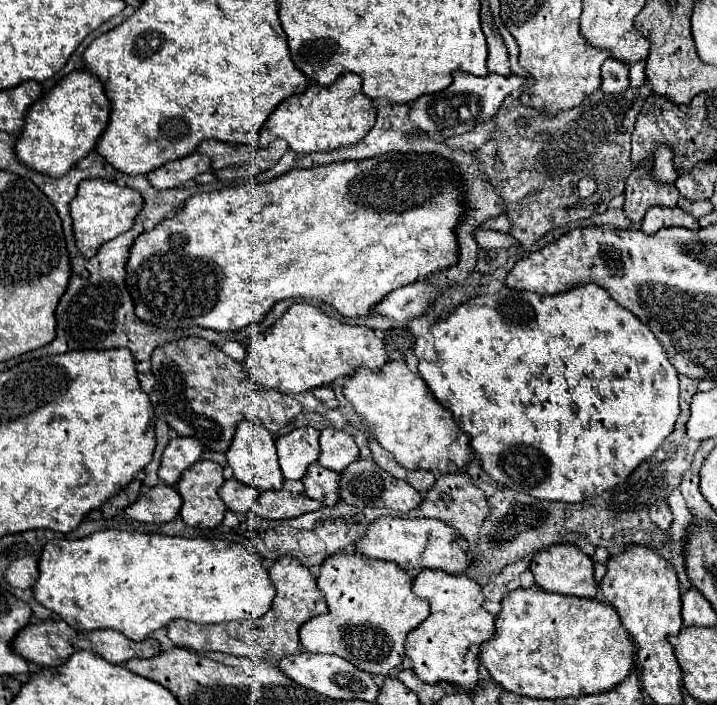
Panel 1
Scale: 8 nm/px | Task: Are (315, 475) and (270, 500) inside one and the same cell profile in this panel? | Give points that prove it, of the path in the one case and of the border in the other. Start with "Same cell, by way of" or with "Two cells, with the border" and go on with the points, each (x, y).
Two cells, with the border (301, 480), (302, 484), (304, 485), (305, 493), (310, 498), (313, 498), (314, 500), (319, 500), (320, 502), (322, 502), (322, 504), (325, 505)

